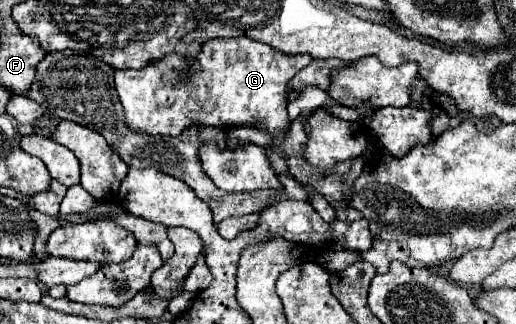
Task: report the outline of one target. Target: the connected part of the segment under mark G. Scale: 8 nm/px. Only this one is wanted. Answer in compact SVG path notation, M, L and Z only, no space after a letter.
M248 37L212 39L202 45L194 61L182 55L168 55L168 59L152 63L152 67L116 71L114 81L124 107L126 127L132 133L178 137L192 125L220 129L242 125L256 127L272 135L264 151L274 173L288 175L288 157L280 147L290 125L286 89L288 81L310 61L308 55L282 55Z

